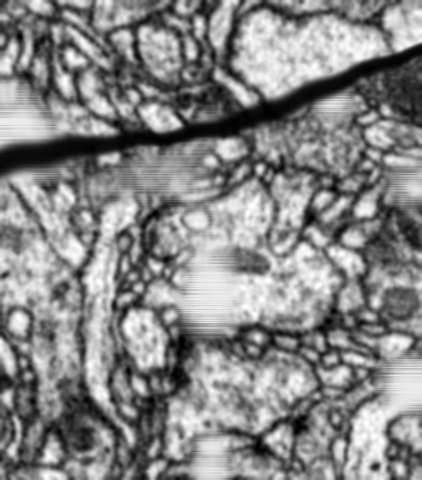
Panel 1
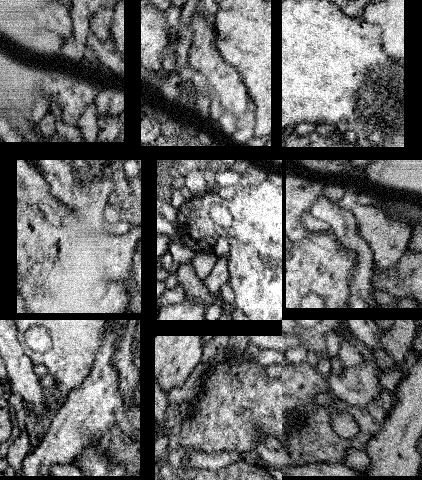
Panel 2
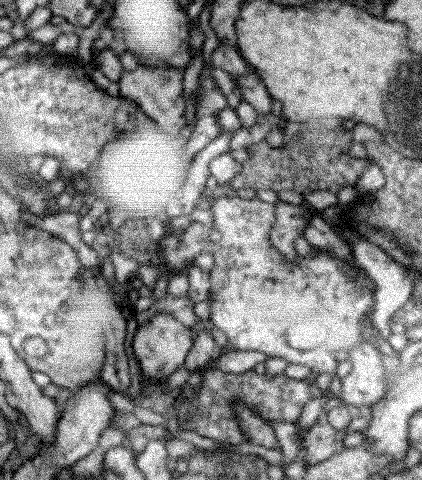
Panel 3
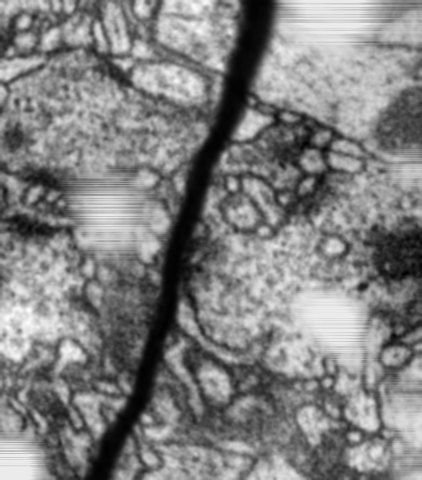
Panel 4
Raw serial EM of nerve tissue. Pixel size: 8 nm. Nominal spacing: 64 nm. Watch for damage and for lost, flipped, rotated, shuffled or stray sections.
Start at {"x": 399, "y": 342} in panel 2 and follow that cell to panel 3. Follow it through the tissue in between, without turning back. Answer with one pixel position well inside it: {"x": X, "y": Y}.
{"x": 419, "y": 332}

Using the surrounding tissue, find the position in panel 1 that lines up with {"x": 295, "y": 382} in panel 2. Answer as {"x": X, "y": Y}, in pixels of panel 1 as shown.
{"x": 294, "y": 383}

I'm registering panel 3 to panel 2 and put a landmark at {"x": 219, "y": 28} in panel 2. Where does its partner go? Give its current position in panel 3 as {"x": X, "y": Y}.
{"x": 235, "y": 29}

